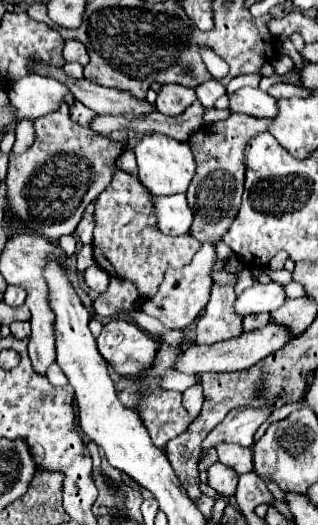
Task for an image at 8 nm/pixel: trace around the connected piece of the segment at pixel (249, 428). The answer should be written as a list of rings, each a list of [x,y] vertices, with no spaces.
[[[235,409],[217,425],[203,441],[201,459],[207,455],[207,449],[217,447],[219,443],[237,443],[251,447],[257,427],[271,415],[271,409]]]

